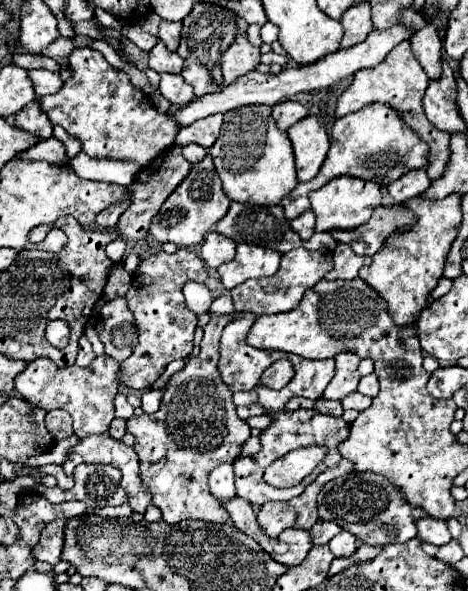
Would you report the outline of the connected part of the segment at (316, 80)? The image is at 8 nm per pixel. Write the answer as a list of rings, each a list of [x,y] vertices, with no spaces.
[[[395,25],[387,31],[371,31],[367,35],[367,39],[363,43],[357,43],[349,49],[339,49],[307,67],[291,67],[291,69],[283,69],[279,71],[277,75],[275,73],[259,73],[259,71],[249,71],[247,75],[239,77],[235,83],[231,83],[229,87],[225,87],[223,91],[219,93],[211,93],[211,95],[205,95],[189,105],[185,105],[183,109],[179,109],[173,119],[177,121],[179,127],[185,127],[185,125],[191,125],[195,123],[197,119],[203,119],[207,115],[213,115],[213,113],[225,113],[225,111],[231,111],[231,109],[237,109],[237,107],[245,107],[245,105],[275,105],[279,103],[281,99],[289,97],[289,95],[295,95],[295,93],[301,93],[301,91],[315,91],[315,89],[325,89],[337,81],[341,81],[343,77],[349,77],[353,75],[355,71],[359,69],[367,69],[367,67],[375,67],[381,59],[385,59],[385,55],[395,47],[399,45],[401,41],[409,39],[411,37],[411,29],[409,27],[401,27],[401,25]]]

